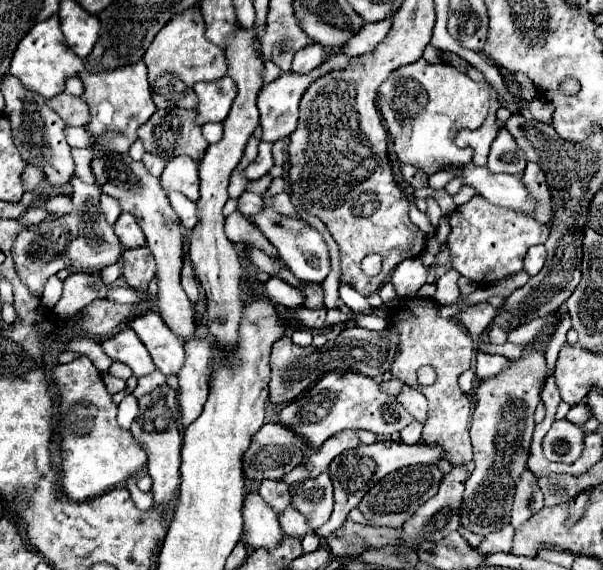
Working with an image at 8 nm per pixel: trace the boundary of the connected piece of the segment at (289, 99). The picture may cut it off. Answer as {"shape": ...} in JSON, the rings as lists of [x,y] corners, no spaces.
{"shape":[[[338,53],[336,57],[330,57],[326,63],[322,63],[320,67],[316,67],[314,71],[310,73],[282,73],[276,81],[268,83],[262,87],[262,91],[258,93],[258,109],[260,109],[260,125],[262,125],[262,139],[264,141],[276,141],[276,139],[282,139],[282,137],[288,137],[294,129],[296,129],[296,121],[298,121],[298,103],[302,99],[302,95],[306,93],[306,89],[310,87],[312,81],[316,81],[318,77],[326,75],[326,73],[332,73],[336,69],[346,69],[350,63],[354,61],[354,57],[350,55],[344,55],[344,53]]]}

